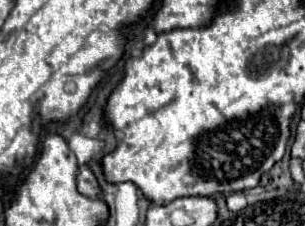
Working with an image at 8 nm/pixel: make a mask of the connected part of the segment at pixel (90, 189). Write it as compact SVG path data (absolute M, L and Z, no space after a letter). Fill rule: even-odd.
M85 165L79 167L79 173L77 173L77 191L85 197L97 197L97 193L99 193L97 179Z

